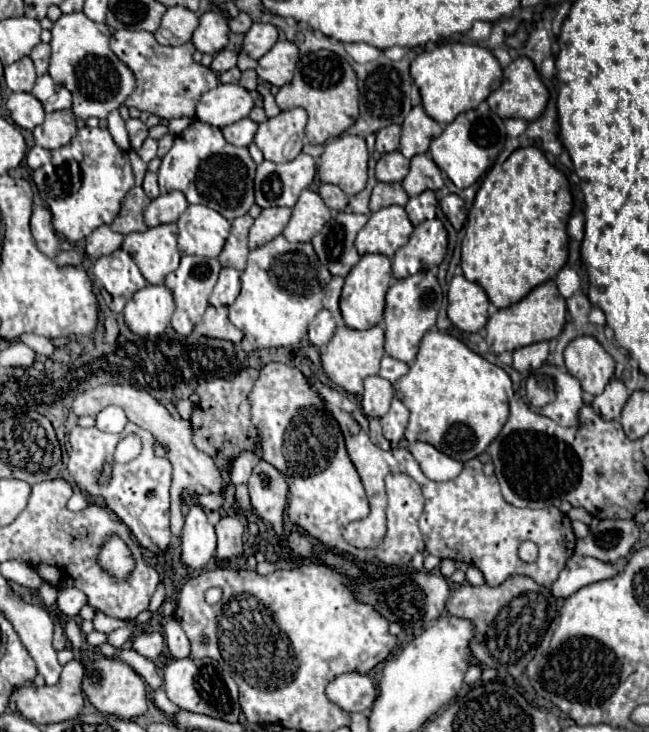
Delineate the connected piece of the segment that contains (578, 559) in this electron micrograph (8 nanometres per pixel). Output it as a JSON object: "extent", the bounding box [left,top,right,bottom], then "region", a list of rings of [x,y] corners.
{"extent":[551,555,617,599],"region":[[[573,555],[573,557],[569,557],[565,569],[559,573],[555,583],[551,585],[551,593],[557,599],[567,599],[581,587],[609,579],[615,573],[617,573],[617,569],[609,563],[599,563],[599,559]]]}

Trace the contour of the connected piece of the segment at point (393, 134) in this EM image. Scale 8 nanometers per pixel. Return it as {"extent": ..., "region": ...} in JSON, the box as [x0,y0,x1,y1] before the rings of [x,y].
{"extent":[377,125,401,153],"region":[[[399,125],[383,127],[383,129],[377,133],[377,151],[379,151],[379,153],[395,151],[395,149],[399,147],[399,139],[401,139],[401,127],[399,127]]]}

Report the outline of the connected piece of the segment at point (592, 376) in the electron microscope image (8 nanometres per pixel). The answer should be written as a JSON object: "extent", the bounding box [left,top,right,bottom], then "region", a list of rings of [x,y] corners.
{"extent":[563,337,615,395],"region":[[[593,337],[573,339],[563,355],[567,371],[581,381],[583,391],[599,395],[613,377],[615,361]]]}

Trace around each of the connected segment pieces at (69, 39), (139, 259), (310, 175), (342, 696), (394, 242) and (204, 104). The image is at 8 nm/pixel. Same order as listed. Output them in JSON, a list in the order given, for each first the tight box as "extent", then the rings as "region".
[{"extent":[49,13,135,119],"region":[[[71,13],[71,15],[61,15],[53,29],[51,29],[51,63],[49,63],[49,75],[51,79],[55,79],[55,83],[67,87],[73,95],[73,113],[77,119],[89,119],[89,117],[97,117],[97,119],[105,119],[111,111],[119,109],[125,99],[133,93],[135,89],[135,75],[133,71],[111,51],[109,47],[109,39],[111,39],[111,31],[105,23],[95,23],[91,21],[85,13]]]},{"extent":[123,223,179,283],"region":[[[177,223],[157,225],[143,233],[129,233],[123,249],[135,259],[149,283],[163,283],[163,279],[179,267]]]},{"extent":[255,153,315,207],"region":[[[307,153],[289,163],[263,161],[255,177],[255,203],[259,207],[293,207],[303,189],[315,179],[315,159]]]},{"extent":[325,673,375,713],"region":[[[345,673],[325,687],[325,695],[345,713],[367,713],[375,701],[375,681],[361,673]]]},{"extent":[355,207,413,257],"region":[[[385,207],[383,211],[371,213],[367,225],[359,231],[355,247],[359,255],[381,253],[393,257],[399,247],[409,241],[413,225],[403,207]]]},{"extent":[197,83,255,129],"region":[[[219,83],[201,97],[197,105],[197,119],[223,129],[237,123],[239,119],[245,119],[253,107],[255,101],[245,87],[237,83]]]}]

